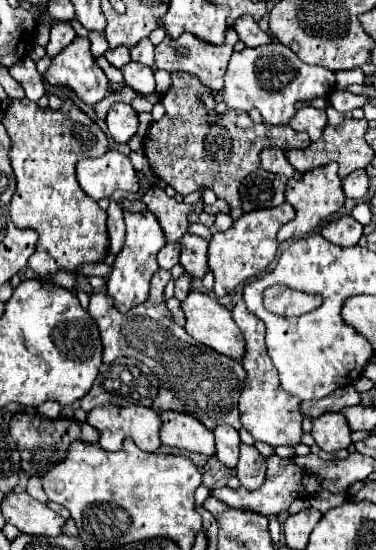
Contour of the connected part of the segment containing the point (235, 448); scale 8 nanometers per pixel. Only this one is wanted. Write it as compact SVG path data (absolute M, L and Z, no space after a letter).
M217 426L217 428L213 428L213 434L215 434L215 442L217 442L215 456L227 468L235 468L237 460L239 460L239 446L241 446L239 432L233 426Z

